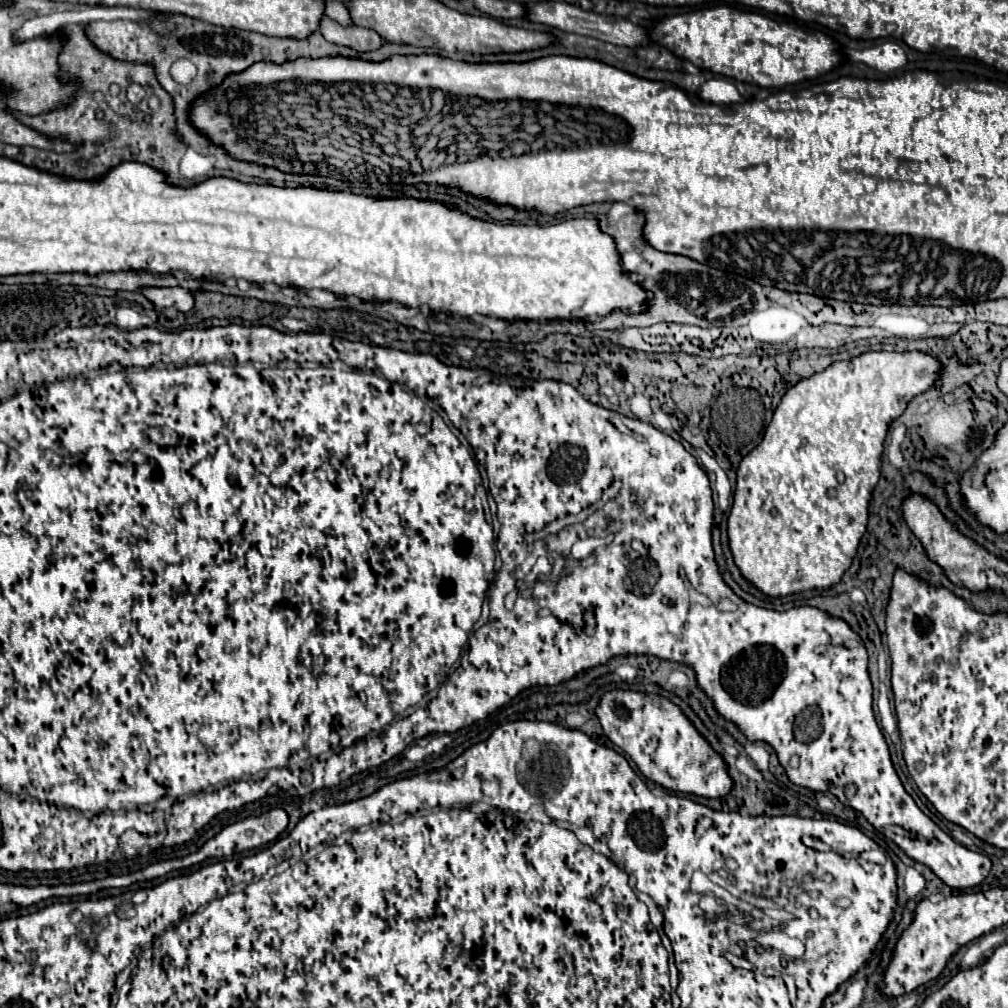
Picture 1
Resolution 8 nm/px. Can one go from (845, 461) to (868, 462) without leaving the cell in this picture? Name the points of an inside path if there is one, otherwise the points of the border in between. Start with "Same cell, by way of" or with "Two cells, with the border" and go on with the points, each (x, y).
Same cell, by way of (857, 462)

